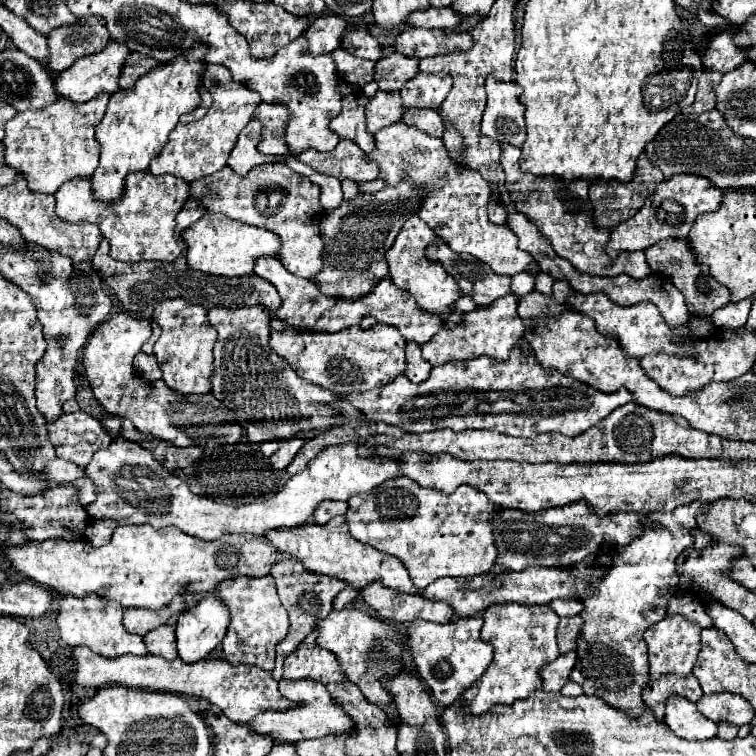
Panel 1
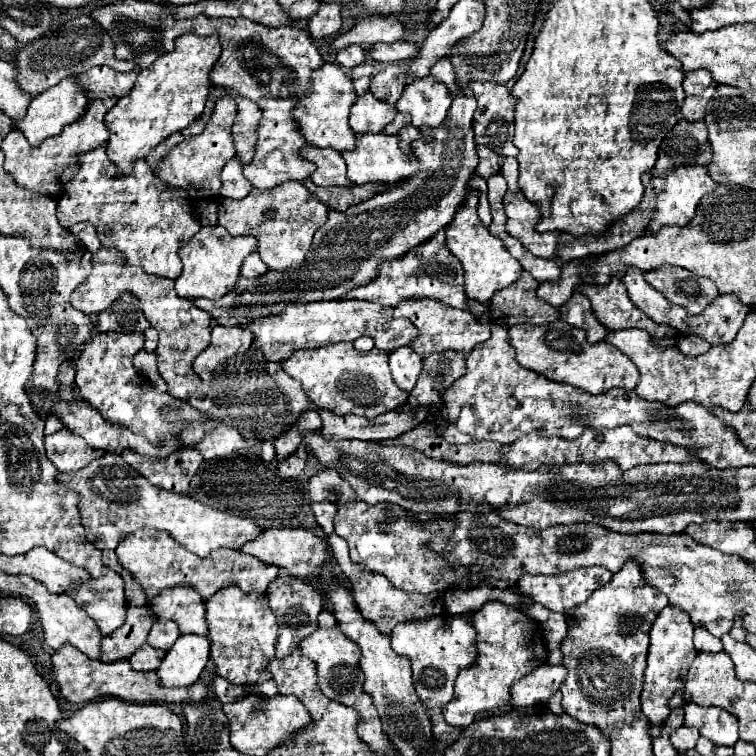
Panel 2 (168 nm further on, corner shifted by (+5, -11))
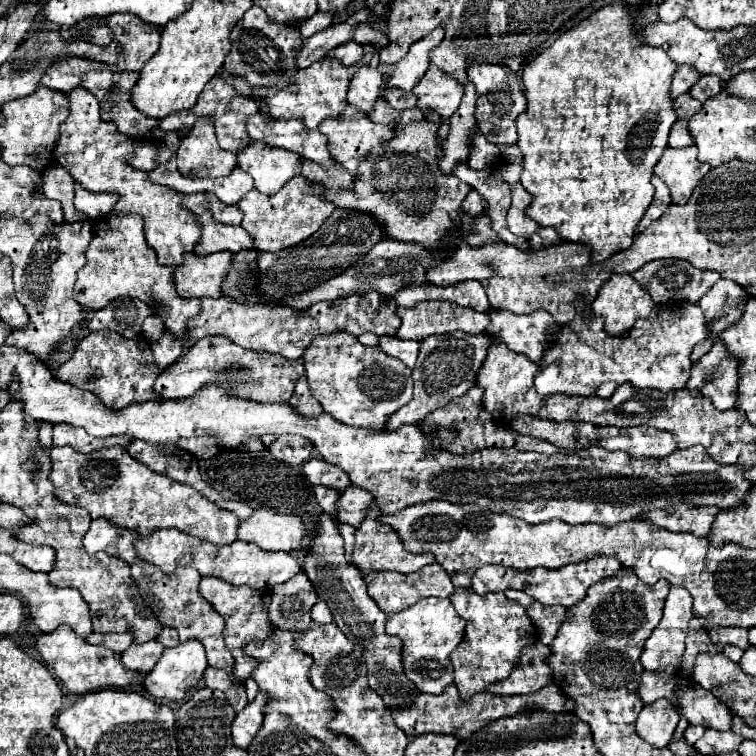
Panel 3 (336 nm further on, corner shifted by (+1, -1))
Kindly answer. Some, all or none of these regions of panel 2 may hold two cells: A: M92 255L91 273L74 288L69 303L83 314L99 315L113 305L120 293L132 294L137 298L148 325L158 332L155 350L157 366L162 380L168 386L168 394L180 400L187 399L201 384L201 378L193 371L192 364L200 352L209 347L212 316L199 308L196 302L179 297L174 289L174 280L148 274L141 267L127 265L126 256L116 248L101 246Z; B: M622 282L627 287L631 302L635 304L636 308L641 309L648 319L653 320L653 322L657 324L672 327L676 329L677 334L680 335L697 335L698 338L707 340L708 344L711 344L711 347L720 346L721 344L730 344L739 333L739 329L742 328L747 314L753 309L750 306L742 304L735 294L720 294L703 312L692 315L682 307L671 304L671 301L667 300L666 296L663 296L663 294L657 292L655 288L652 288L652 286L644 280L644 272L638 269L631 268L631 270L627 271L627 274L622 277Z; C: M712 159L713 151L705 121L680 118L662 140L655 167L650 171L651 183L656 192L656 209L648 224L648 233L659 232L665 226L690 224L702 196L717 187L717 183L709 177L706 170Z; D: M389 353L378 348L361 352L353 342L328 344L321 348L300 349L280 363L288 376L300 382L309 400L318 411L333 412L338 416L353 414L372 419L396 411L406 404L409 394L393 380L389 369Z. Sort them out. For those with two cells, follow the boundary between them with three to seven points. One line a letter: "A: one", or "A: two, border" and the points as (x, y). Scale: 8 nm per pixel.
A: one
B: one
C: two, border (705, 167), (697, 165), (679, 166), (652, 176)
D: one

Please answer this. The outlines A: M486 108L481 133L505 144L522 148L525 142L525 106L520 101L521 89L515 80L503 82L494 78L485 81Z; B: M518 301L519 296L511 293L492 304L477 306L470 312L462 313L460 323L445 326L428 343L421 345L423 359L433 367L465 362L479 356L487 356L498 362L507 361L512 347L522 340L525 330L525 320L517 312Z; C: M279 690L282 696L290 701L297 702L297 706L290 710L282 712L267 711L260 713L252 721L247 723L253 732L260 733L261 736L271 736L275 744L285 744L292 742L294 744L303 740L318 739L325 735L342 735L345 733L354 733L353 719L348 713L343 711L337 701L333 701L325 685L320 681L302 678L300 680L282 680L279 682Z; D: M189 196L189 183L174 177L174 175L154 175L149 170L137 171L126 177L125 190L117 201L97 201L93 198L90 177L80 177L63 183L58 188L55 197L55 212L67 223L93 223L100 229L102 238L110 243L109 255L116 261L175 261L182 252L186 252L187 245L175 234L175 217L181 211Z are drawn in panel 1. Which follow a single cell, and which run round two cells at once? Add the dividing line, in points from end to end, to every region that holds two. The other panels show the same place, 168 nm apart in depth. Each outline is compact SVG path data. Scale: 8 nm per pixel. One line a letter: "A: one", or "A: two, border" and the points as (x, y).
A: one
B: one
C: one
D: one

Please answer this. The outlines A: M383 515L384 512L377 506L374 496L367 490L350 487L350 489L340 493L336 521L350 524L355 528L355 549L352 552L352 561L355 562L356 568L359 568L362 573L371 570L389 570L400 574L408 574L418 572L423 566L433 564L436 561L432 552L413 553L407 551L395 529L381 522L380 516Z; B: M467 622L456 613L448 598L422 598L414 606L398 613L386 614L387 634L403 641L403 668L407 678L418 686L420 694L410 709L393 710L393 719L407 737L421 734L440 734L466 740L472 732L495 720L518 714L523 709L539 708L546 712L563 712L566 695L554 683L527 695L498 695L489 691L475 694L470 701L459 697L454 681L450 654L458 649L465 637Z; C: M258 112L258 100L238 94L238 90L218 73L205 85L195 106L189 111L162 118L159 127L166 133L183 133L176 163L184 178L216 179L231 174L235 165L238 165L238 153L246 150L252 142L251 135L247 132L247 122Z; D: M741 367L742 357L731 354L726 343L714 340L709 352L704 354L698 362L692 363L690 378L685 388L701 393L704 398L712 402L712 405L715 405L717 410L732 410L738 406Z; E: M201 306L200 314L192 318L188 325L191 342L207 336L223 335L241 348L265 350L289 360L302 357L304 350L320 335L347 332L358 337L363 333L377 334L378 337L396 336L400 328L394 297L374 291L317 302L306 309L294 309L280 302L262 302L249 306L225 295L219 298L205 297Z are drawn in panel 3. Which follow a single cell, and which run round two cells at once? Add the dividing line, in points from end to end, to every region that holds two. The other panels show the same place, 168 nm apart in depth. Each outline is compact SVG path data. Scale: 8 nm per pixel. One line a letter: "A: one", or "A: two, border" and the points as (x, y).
A: two, border (373, 501), (366, 507), (364, 517), (355, 528)
B: two, border (452, 685), (438, 694), (420, 693)
C: two, border (183, 134), (200, 116), (207, 116), (214, 123), (216, 141), (224, 149), (237, 153)
D: one
E: one

